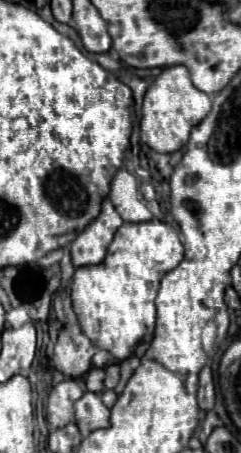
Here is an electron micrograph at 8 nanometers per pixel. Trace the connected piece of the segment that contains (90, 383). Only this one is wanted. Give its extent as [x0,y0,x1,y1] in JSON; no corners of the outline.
[85,368,105,394]

